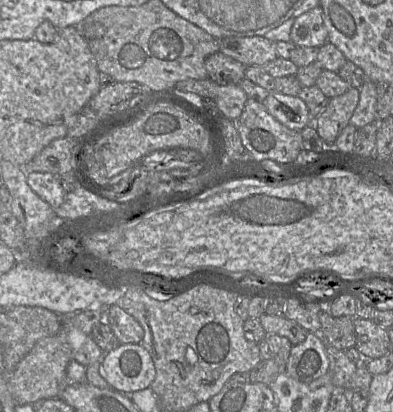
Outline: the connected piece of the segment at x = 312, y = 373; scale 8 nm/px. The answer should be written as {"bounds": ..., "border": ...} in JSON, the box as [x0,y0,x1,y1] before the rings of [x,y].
{"bounds":[283,333,329,383],"border":[[[314,333],[290,349],[283,371],[301,383],[310,383],[328,373],[329,359],[323,341]]]}

